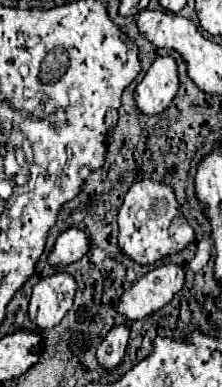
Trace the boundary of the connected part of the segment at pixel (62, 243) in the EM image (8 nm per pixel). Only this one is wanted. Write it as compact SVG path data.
M72 227L72 229L60 233L60 237L56 239L56 243L48 255L48 263L66 267L66 265L78 261L80 257L84 257L88 251L90 251L88 235L84 231Z

